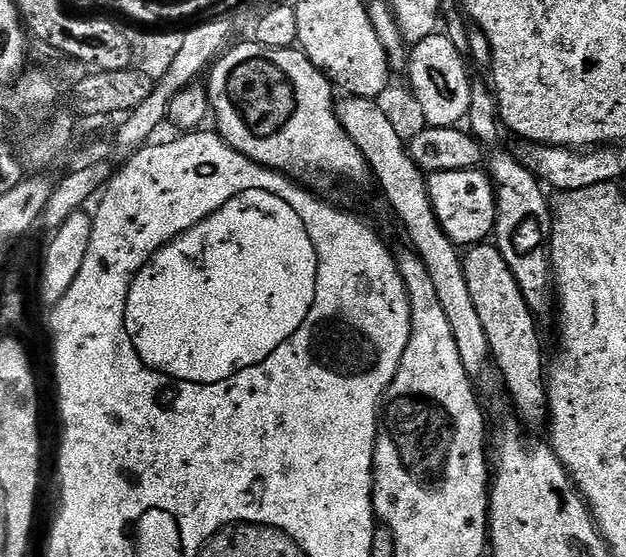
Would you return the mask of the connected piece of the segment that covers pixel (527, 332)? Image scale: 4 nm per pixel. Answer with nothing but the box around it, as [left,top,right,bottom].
[463,244,548,432]

